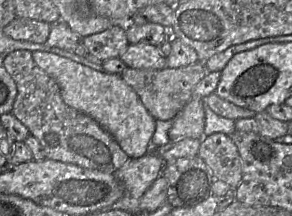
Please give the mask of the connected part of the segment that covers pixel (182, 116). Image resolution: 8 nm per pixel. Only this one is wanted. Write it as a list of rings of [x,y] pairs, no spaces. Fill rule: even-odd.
[[[192,97],[173,119],[169,137],[173,140],[182,138],[202,139],[205,128],[205,101]]]

